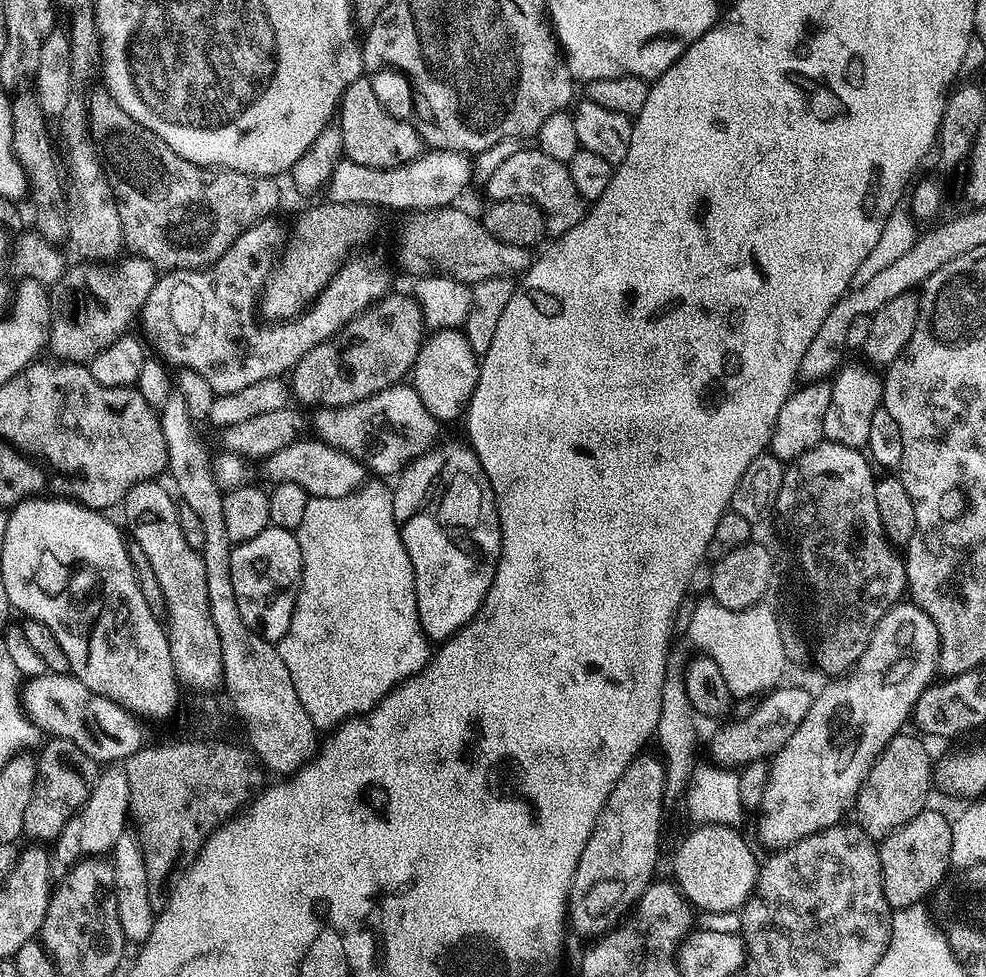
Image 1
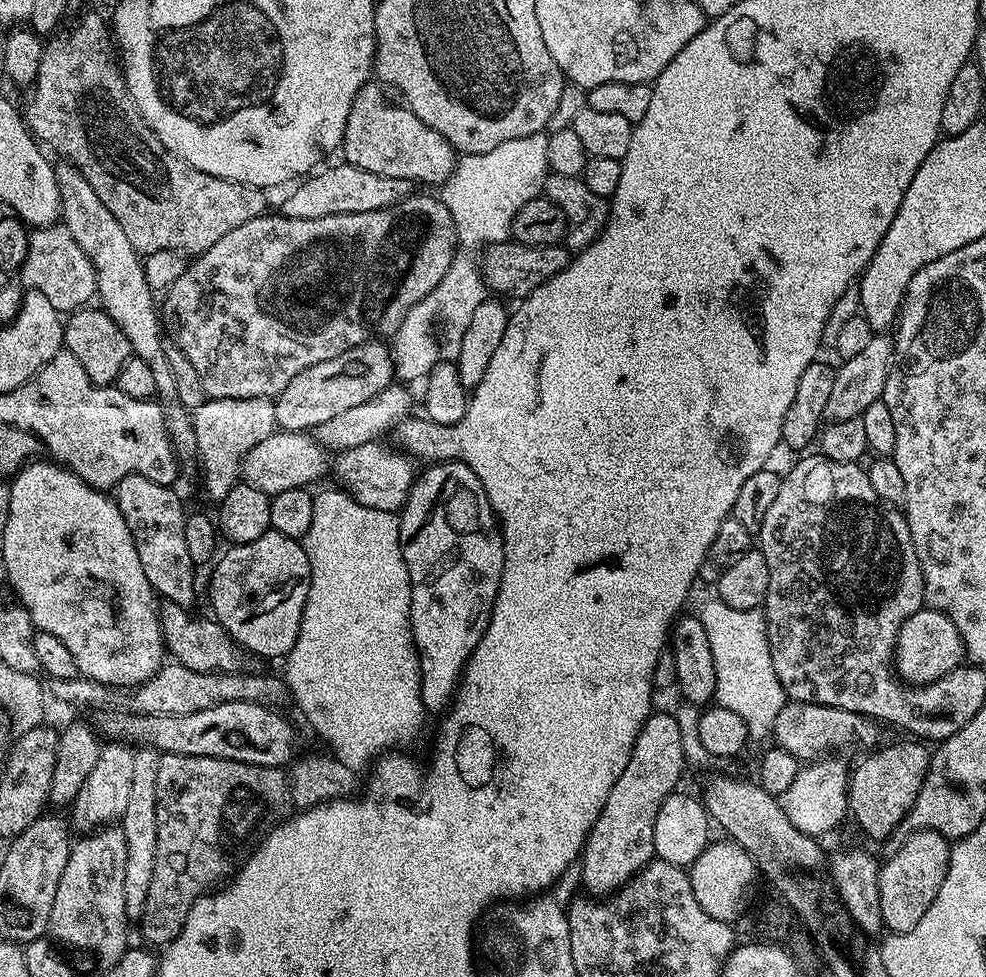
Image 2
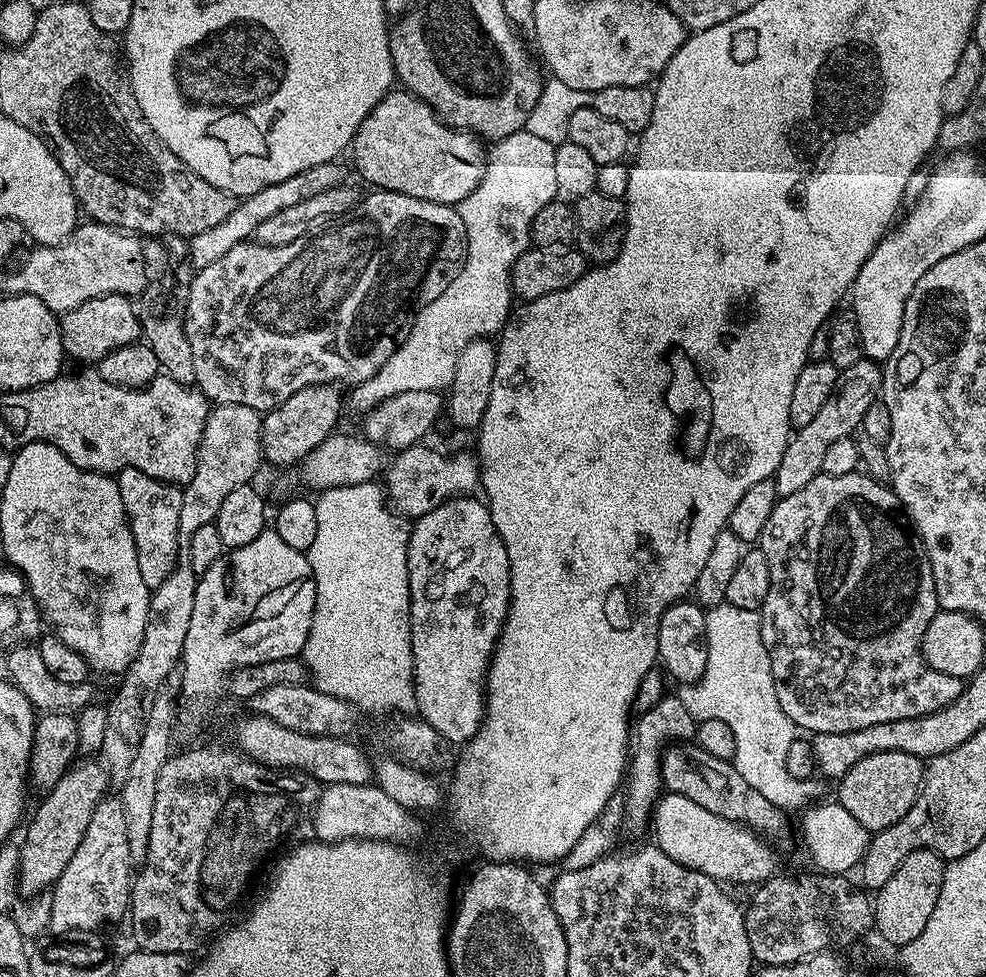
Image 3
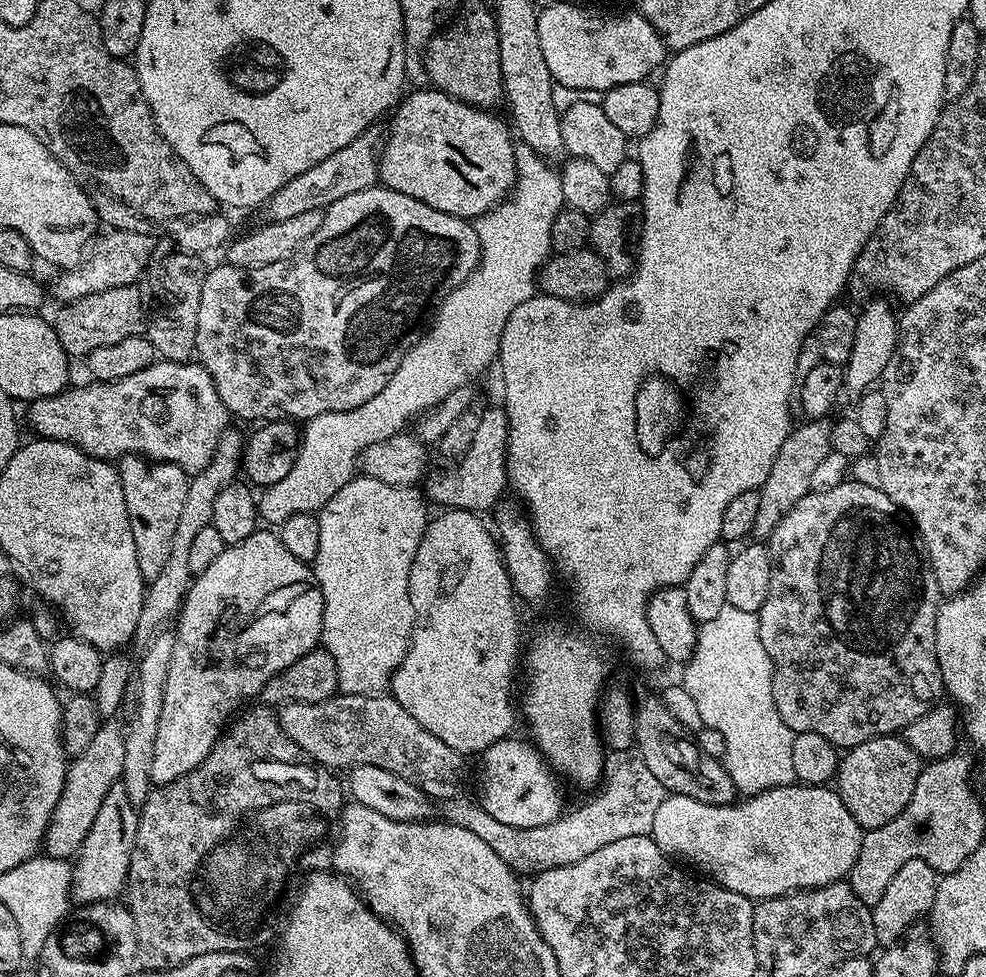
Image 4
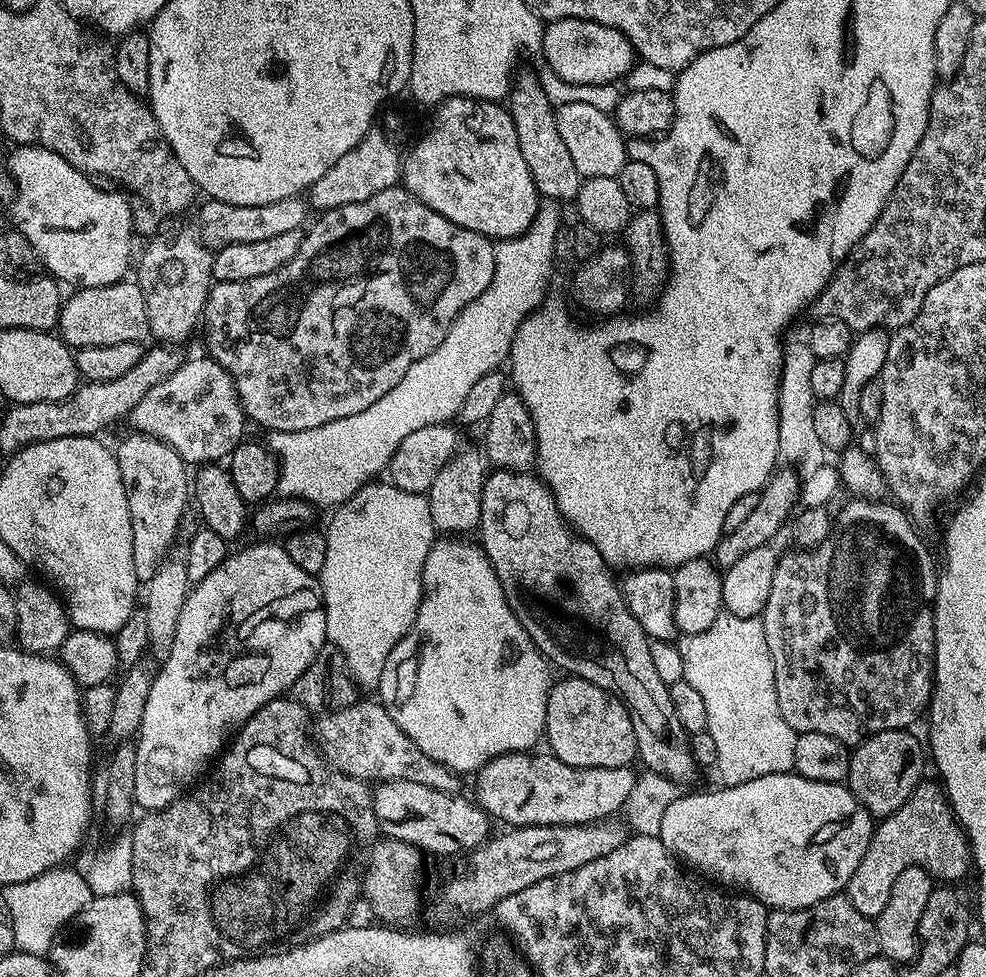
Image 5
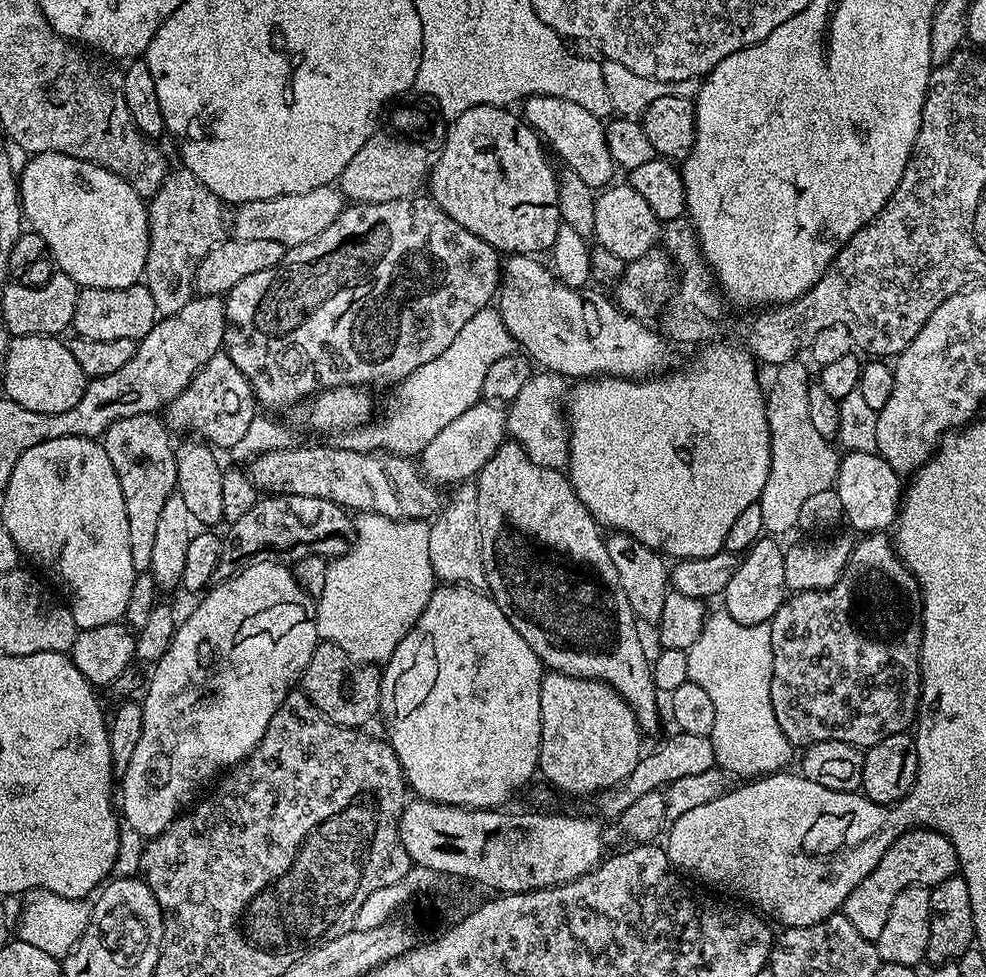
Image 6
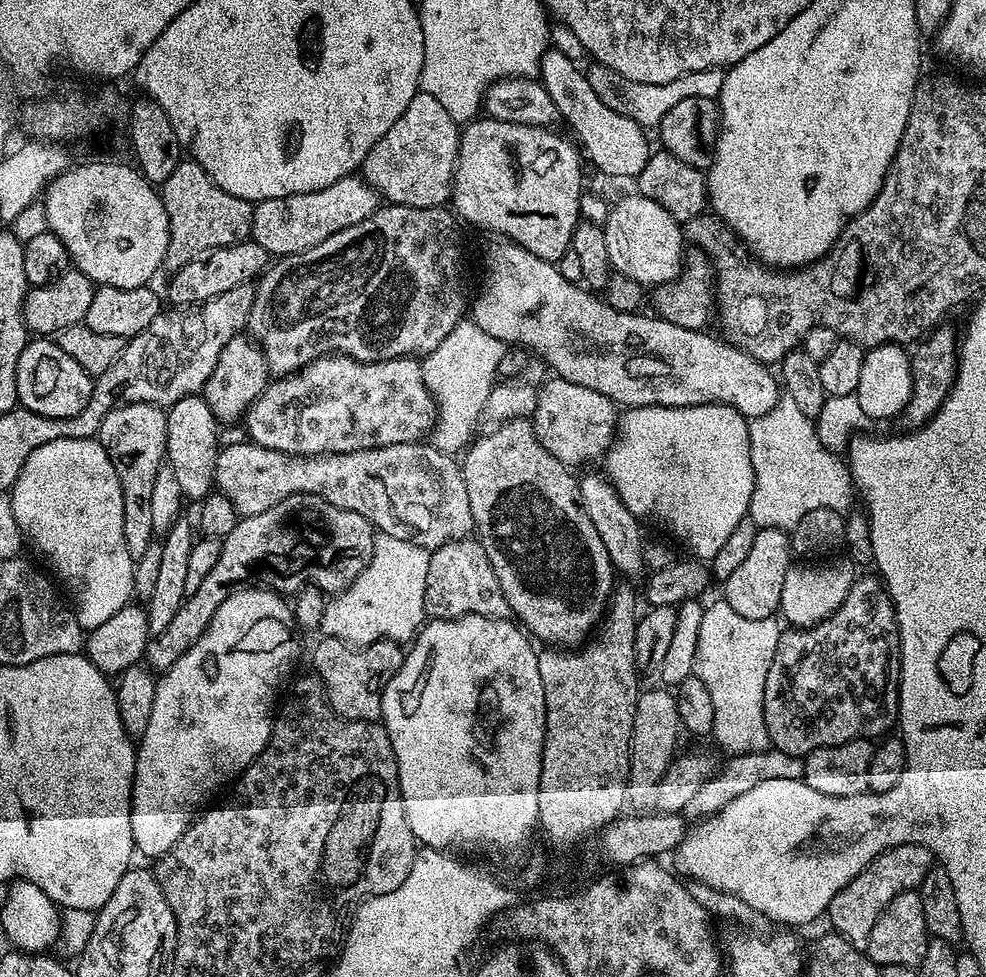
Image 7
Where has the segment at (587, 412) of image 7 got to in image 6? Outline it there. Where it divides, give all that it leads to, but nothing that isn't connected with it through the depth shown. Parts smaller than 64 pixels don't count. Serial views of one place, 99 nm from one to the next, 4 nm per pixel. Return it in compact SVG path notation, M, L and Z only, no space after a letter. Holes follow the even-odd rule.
M547 370L537 371L530 376L526 384L522 386L522 390L518 391L518 396L513 398L512 403L506 408L507 435L523 448L525 454L530 458L530 462L534 462L538 466L563 469L568 462L569 430L560 400L560 391L563 390L564 384L566 388L566 380L563 376Z

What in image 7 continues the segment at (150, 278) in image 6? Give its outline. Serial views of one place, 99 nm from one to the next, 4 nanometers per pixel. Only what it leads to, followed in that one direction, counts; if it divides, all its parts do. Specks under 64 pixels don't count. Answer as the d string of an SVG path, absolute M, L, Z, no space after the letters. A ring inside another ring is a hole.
M181 159L174 174L159 185L158 191L170 218L170 246L164 259L164 268L169 273L175 273L186 266L186 262L203 257L214 248L238 244L252 235L253 205L242 198L234 198L234 194L226 194L194 159Z

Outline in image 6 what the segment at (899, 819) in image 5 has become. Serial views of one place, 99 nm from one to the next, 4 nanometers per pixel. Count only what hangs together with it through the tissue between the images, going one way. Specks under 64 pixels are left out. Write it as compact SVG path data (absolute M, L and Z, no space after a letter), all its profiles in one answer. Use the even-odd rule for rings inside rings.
M913 828L902 833L886 850L886 854L882 854L874 870L870 870L870 874L866 874L866 878L862 878L862 882L858 882L854 890L850 890L842 913L862 938L874 942L878 934L882 934L882 922L886 922L888 907L892 905L898 893L915 884L941 884L946 882L946 878L957 875L959 871L958 854L941 832L933 832L931 828Z

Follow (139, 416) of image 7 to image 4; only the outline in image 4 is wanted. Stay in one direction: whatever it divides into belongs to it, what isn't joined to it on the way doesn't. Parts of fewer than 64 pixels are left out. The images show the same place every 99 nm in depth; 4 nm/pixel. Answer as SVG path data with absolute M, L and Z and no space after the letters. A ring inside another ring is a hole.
M121 456L118 471L122 482L122 494L126 498L126 514L130 518L130 534L134 534L138 570L145 582L151 582L165 569L165 563L170 562L170 550L174 550L174 534L178 518L181 517L182 506L185 505L190 476L178 466L153 462L143 456Z

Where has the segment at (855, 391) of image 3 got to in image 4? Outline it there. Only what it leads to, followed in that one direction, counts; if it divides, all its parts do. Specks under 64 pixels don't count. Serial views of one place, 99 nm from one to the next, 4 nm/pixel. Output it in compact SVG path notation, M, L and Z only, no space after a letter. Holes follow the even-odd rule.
M827 419L808 420L804 425L793 427L786 442L782 442L782 450L778 450L778 458L774 458L774 466L770 466L770 474L766 474L766 482L759 488L758 518L754 518L752 536L766 538L786 518L786 514L797 502L812 491L810 481L814 470L821 464L822 458L832 449L832 424Z

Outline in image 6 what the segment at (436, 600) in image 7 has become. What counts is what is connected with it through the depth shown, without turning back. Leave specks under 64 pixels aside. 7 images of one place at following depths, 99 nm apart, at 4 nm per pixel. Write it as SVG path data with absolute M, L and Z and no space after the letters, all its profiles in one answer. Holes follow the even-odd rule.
M461 482L451 492L452 497L443 501L440 511L428 526L432 574L437 581L444 584L467 584L470 588L483 589L486 581L480 553L476 485L472 482Z

